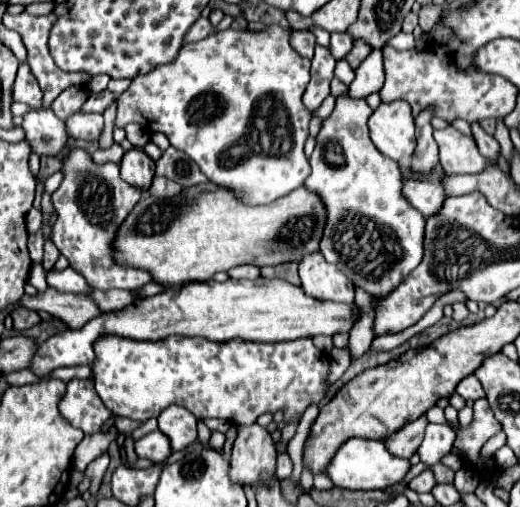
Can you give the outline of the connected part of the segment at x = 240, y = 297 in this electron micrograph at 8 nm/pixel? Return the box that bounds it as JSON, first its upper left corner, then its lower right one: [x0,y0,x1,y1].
[33,279,361,377]

